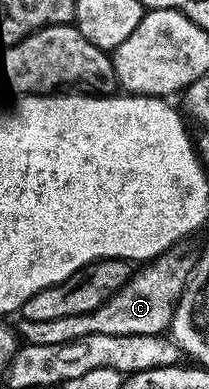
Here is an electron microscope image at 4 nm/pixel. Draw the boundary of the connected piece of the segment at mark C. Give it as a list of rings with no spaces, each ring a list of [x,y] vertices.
[[[181,249],[165,250],[159,258],[135,269],[130,279],[100,308],[80,312],[80,316],[60,316],[60,320],[23,321],[20,334],[29,344],[64,344],[80,340],[80,336],[162,336],[170,329],[170,322],[178,310],[178,301],[192,273],[191,263],[182,262]]]

